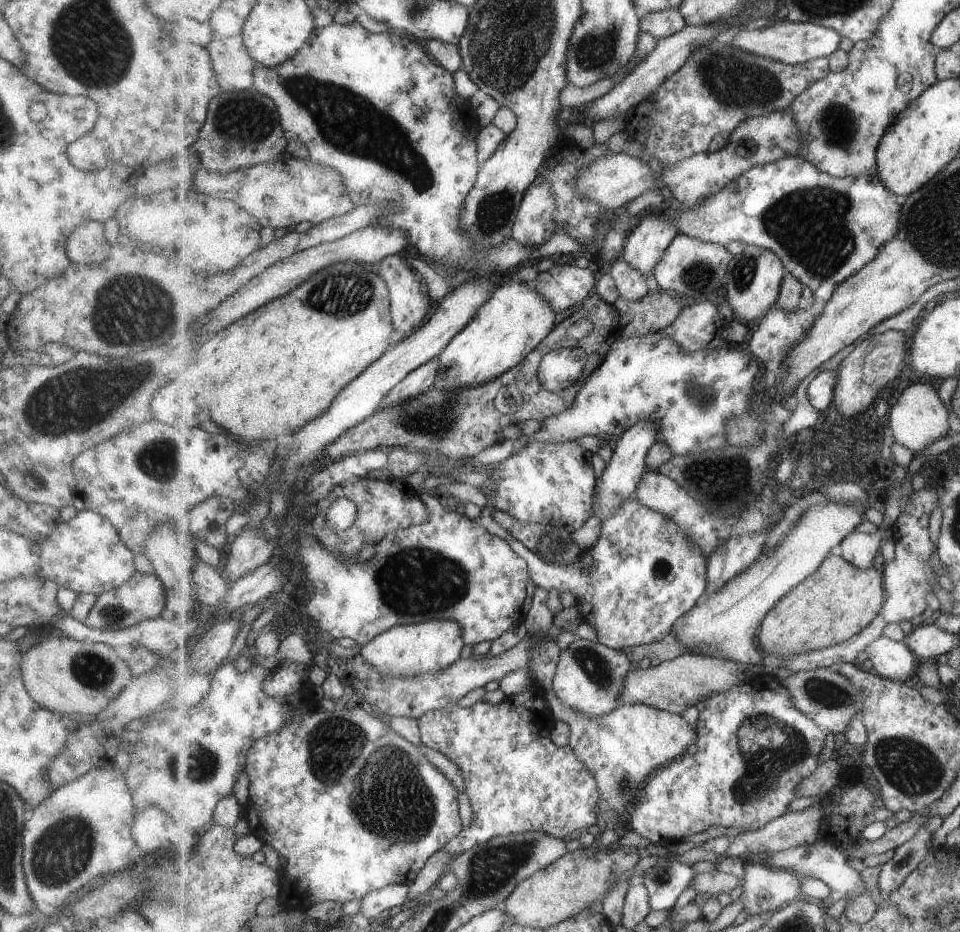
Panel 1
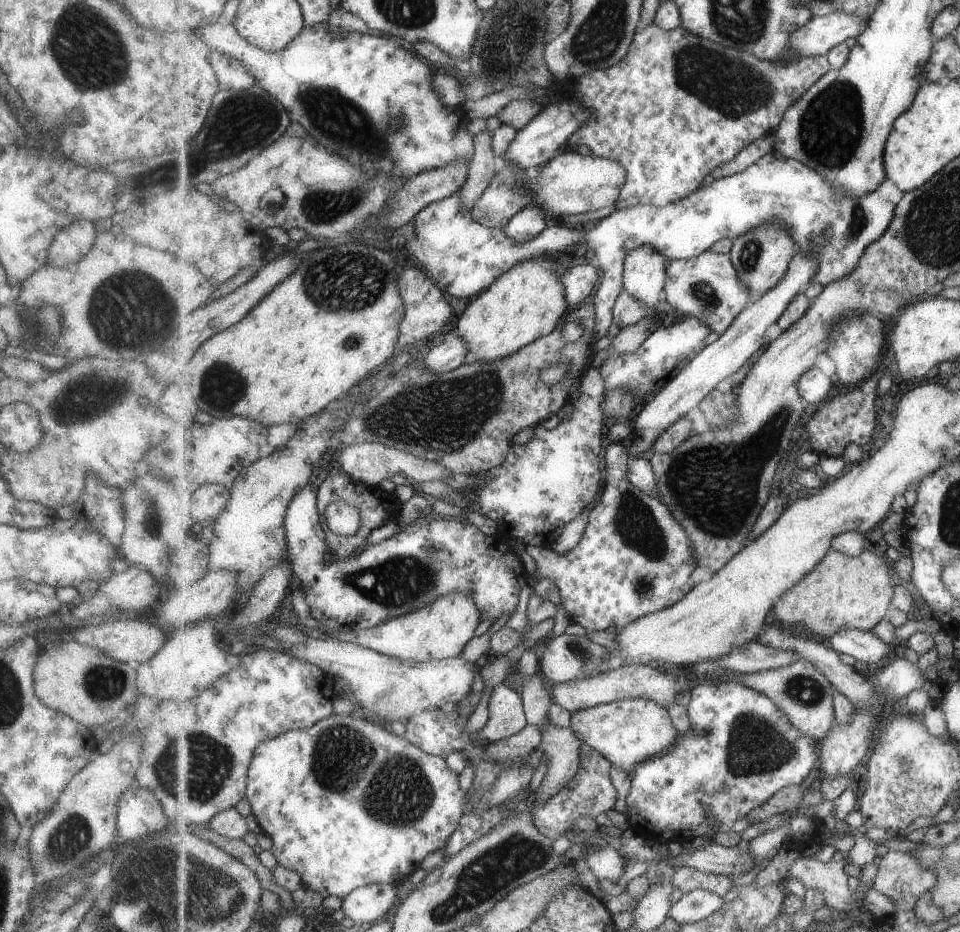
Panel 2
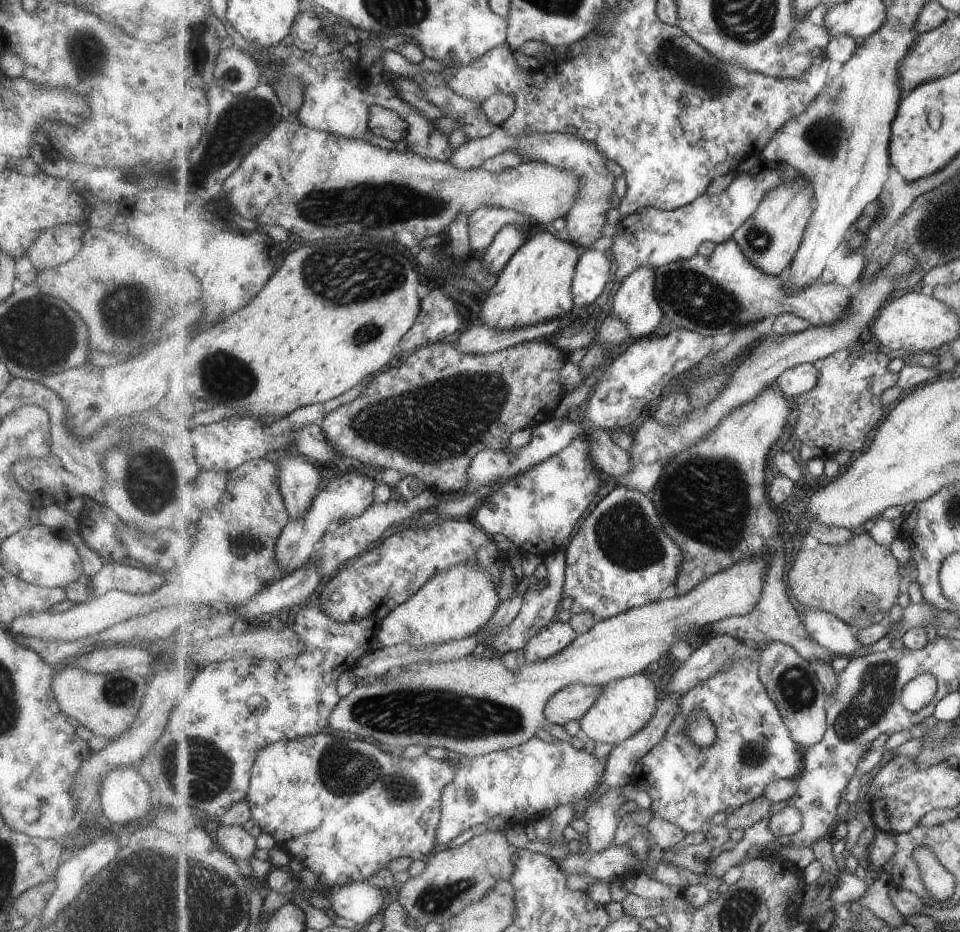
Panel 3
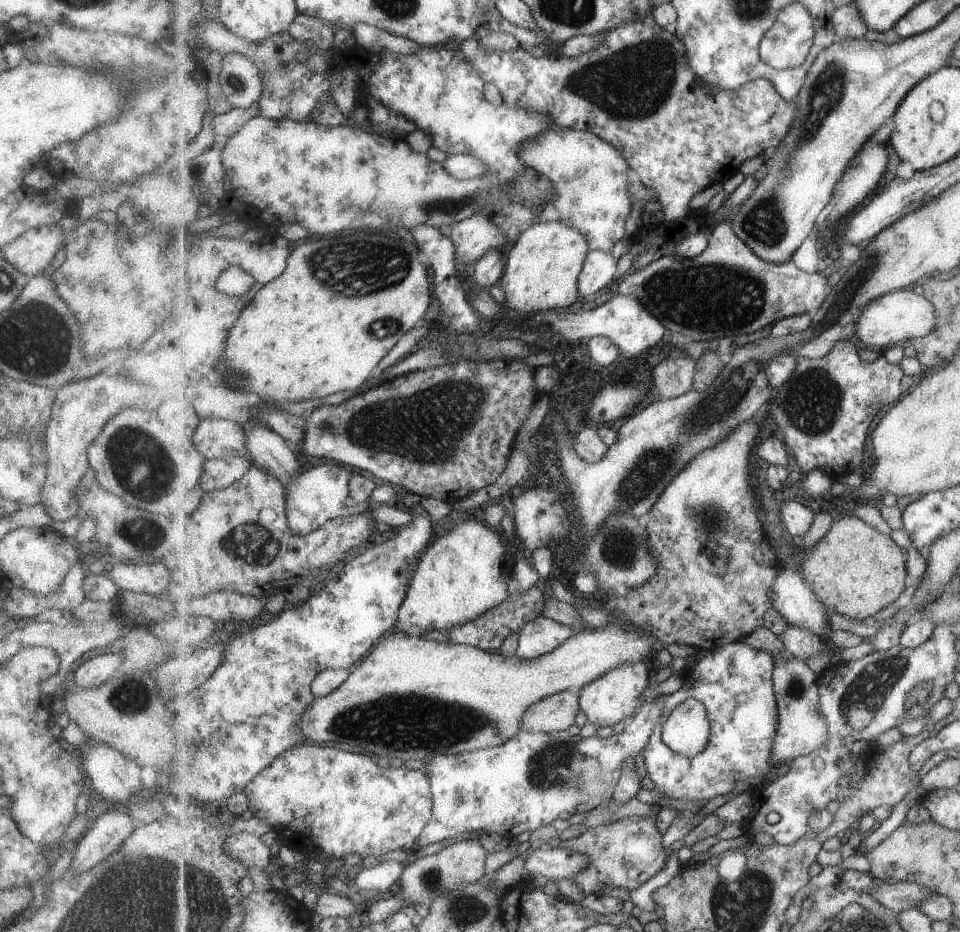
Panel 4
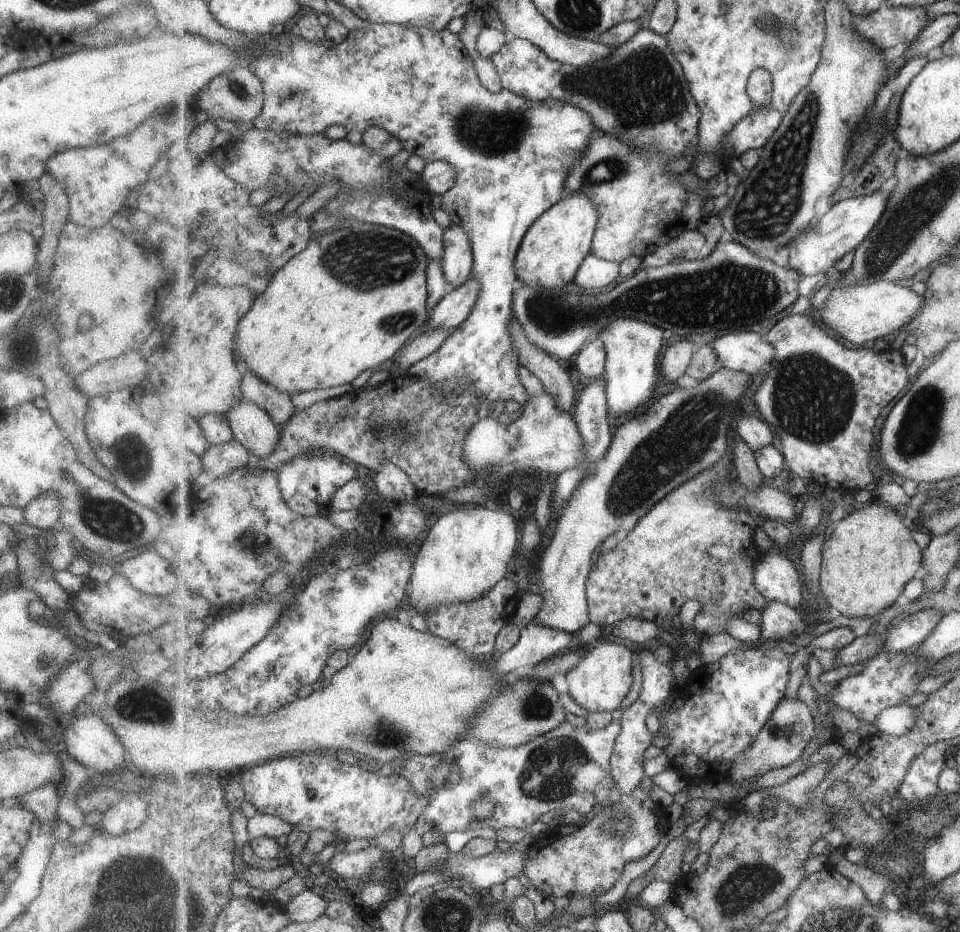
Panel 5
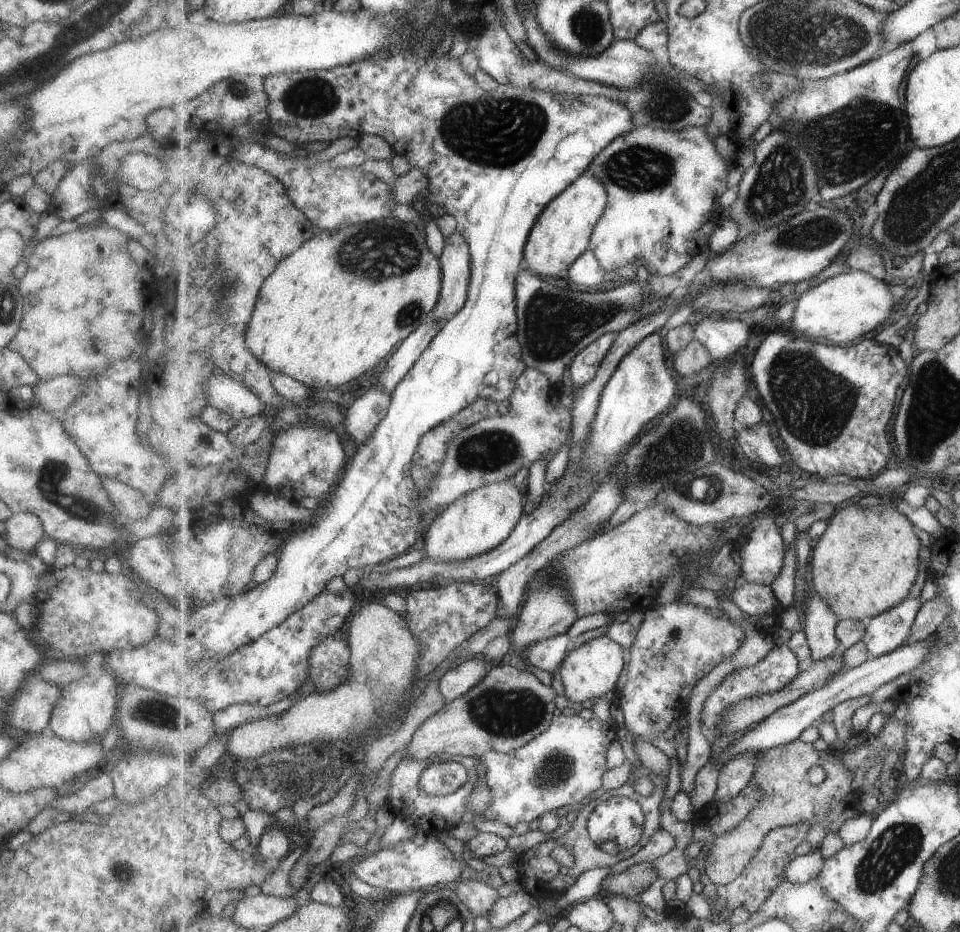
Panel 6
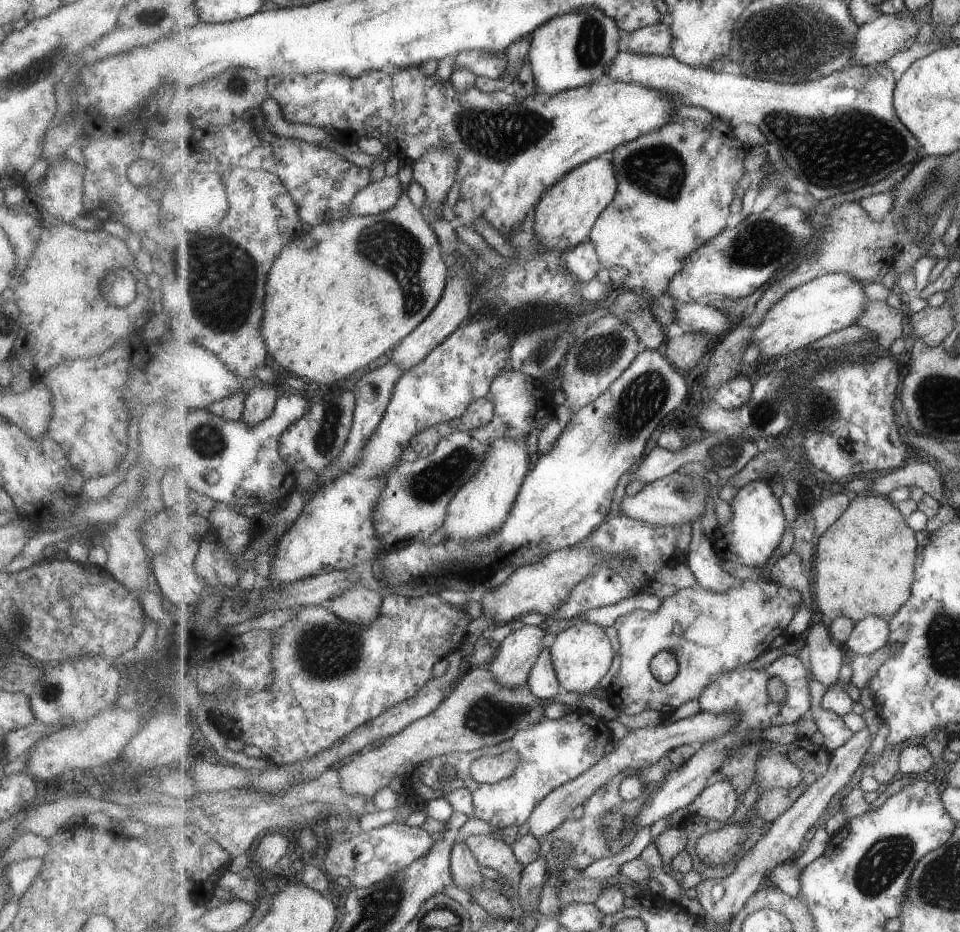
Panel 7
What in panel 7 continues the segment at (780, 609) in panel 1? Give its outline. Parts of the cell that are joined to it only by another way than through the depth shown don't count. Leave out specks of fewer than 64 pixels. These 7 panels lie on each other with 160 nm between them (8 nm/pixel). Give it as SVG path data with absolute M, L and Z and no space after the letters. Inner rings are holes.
M866 492L865 494L859 494L851 504L851 507L843 514L842 518L839 518L839 521L836 524L833 524L825 534L821 535L818 541L818 547L816 550L815 562L813 563L813 586L815 594L815 603L821 613L820 617L830 624L835 620L835 618L846 617L853 622L862 622L865 618L868 617L879 617L889 619L893 616L896 616L899 613L899 610L902 610L902 607L910 601L912 596L912 587L913 582L915 581L915 560L918 558L917 548L917 538L915 538L915 530L911 529L911 526L908 526L905 516L899 511L899 508L896 504L889 502L887 497L878 496L872 493Z

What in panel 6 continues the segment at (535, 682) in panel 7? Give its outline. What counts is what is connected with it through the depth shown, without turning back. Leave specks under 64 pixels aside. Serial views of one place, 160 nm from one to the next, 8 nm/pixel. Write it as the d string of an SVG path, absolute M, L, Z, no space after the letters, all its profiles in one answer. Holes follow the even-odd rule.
M559 635L534 644L527 652L528 662L541 670L553 672L571 651L573 638Z

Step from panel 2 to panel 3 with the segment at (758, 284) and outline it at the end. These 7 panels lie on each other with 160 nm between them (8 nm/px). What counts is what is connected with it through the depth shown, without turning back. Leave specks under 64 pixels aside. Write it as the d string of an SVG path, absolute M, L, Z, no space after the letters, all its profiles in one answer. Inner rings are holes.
M797 174L783 186L767 193L754 216L735 231L733 238L757 268L771 276L785 276L802 245L814 210L814 186L805 176Z

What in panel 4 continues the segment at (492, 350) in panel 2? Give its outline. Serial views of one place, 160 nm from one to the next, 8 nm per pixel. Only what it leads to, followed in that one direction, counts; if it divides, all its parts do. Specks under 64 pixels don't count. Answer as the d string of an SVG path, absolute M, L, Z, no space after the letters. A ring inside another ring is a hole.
M541 220L533 226L525 228L519 240L511 246L507 253L505 272L499 284L504 288L506 296L506 310L513 310L525 314L528 318L543 311L569 309L571 304L576 305L578 282L582 273L586 256L590 253L587 237L576 227L572 227L563 220Z

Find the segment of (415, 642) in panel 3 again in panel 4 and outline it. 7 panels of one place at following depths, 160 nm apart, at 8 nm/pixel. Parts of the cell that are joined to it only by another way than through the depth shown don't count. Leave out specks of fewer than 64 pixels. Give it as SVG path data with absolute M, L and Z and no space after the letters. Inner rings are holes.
M471 519L464 522L461 520L454 527L447 534L440 536L423 554L420 554L414 578L402 602L394 630L400 635L406 635L409 628L413 626L417 626L420 635L429 630L447 632L455 625L466 625L496 606L502 605L510 595L508 593L509 577L516 560L507 550L505 540L501 537L499 530L489 529L481 522Z

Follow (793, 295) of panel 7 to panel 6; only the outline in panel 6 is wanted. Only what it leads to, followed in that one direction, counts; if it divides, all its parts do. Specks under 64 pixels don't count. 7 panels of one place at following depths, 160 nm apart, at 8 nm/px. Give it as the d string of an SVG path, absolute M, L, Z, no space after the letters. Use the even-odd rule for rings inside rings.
M852 270L831 277L801 294L795 306L797 312L787 330L797 337L824 338L840 345L863 338L885 325L893 314L893 306L898 306L891 294L891 285L865 271Z

